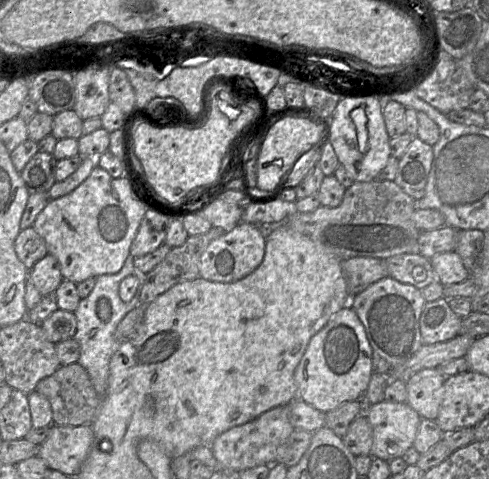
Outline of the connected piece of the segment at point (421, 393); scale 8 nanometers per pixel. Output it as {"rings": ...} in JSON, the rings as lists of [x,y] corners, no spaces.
{"rings":[[[427,368],[413,374],[406,381],[407,403],[423,419],[438,416],[441,393],[447,376],[438,368]]]}

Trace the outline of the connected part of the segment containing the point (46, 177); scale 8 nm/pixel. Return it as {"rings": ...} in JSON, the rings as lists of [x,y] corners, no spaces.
{"rings":[[[38,151],[20,172],[29,193],[48,192],[55,181],[53,154]]]}

